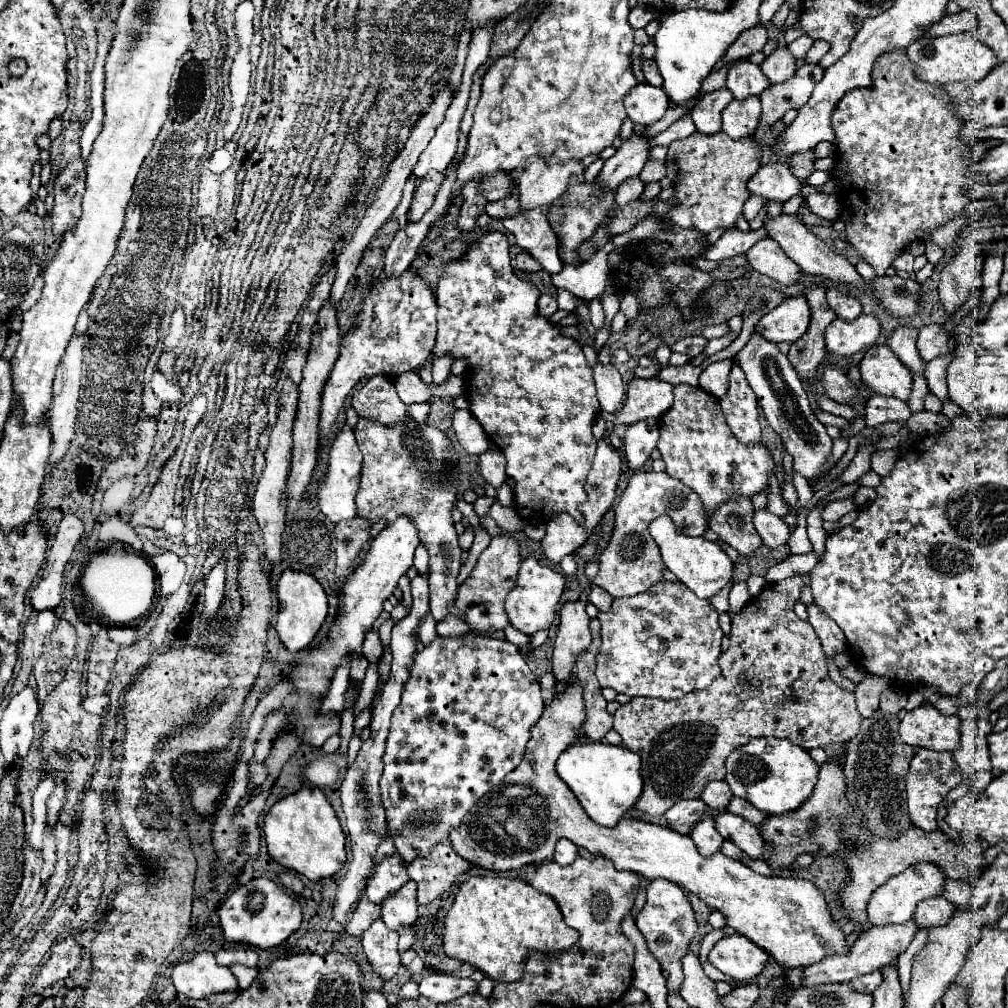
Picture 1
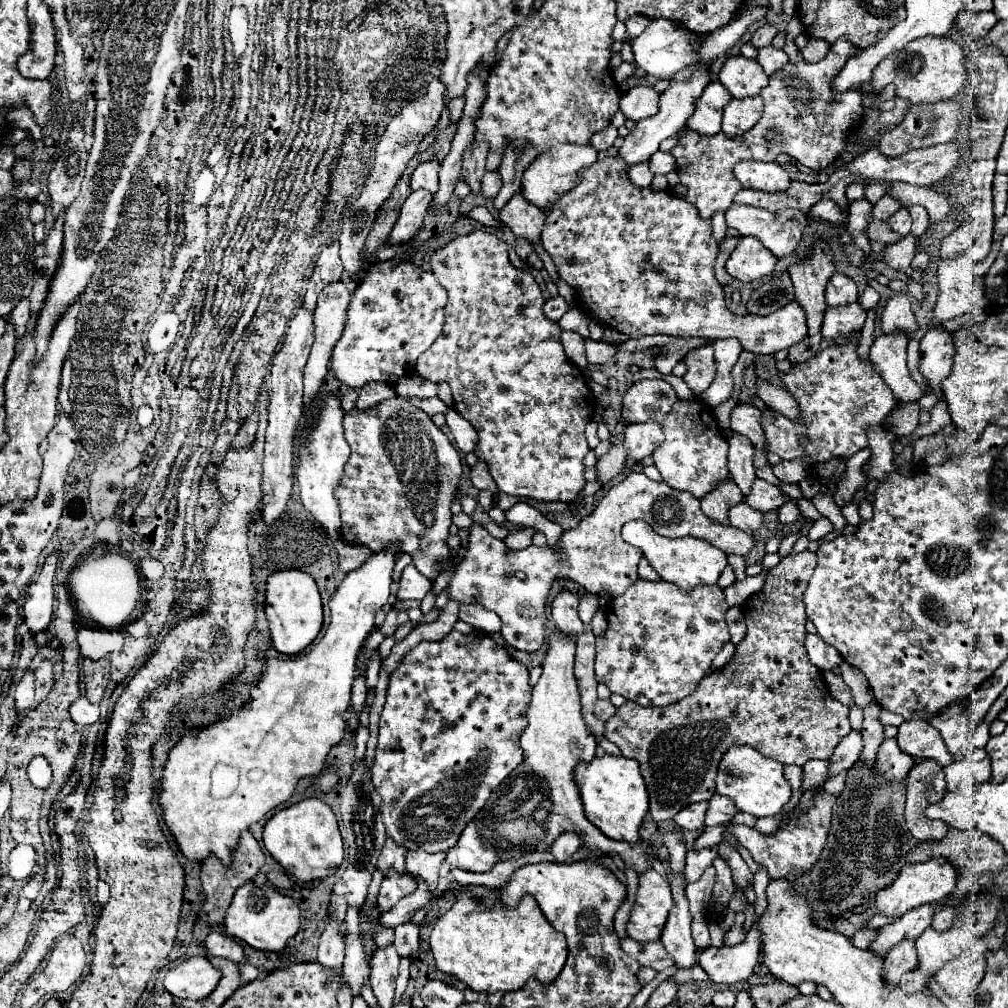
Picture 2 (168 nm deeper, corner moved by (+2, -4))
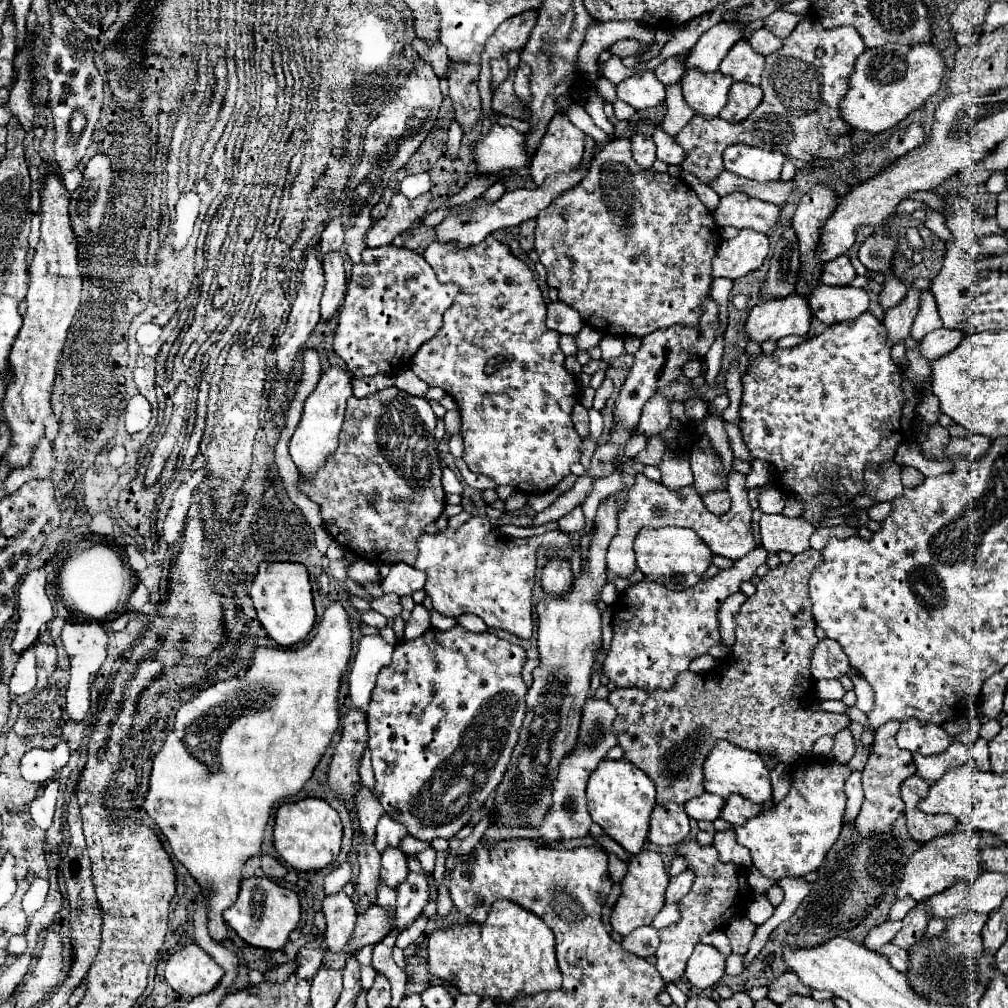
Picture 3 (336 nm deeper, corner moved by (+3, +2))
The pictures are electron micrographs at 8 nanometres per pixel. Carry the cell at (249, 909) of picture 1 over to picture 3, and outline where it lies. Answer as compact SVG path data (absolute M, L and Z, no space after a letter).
M252 876L242 880L238 900L224 910L224 920L246 944L262 950L280 950L300 920L300 900L296 892L278 886L268 878Z

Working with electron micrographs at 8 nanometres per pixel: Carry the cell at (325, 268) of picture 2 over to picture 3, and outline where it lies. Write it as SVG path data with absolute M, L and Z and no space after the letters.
M334 218L328 222L328 226L322 232L320 238L320 258L330 252L330 250L340 250L344 244L344 232L342 232L342 222L340 218Z

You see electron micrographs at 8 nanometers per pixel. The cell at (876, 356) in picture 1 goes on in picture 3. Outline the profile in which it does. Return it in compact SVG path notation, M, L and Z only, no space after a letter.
M910 286L904 300L886 312L884 326L888 330L888 340L892 344L910 336L912 322L920 310L920 294L922 294L922 290Z

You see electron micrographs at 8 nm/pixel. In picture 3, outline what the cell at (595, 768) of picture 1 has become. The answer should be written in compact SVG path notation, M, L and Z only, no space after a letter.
M602 760L600 766L592 772L586 788L588 812L602 830L614 838L626 852L638 854L644 848L650 828L650 812L654 806L654 782L636 766L626 760Z

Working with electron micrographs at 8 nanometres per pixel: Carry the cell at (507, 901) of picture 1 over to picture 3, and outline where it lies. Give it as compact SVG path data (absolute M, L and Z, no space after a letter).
M498 900L486 922L480 924L456 924L434 932L428 940L428 972L444 982L456 986L462 994L478 994L480 998L492 998L510 1004L518 996L534 996L544 990L562 988L562 974L554 954L554 936L550 928L532 912L522 910L522 906L510 900Z

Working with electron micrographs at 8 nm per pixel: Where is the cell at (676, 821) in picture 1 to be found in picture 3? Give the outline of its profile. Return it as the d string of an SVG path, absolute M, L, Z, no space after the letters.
M704 792L702 796L692 798L688 804L684 804L684 808L686 808L690 818L694 818L694 820L710 820L712 822L712 820L720 818L724 802L726 802L724 798Z

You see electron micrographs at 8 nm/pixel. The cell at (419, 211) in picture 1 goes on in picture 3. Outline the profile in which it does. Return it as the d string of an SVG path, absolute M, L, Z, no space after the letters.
M396 192L390 200L386 216L382 220L374 222L370 226L370 232L366 232L366 246L378 248L378 246L392 244L392 240L398 234L406 232L408 228L412 228L414 224L418 224L424 218L428 202L430 202L430 192L426 192L414 200Z

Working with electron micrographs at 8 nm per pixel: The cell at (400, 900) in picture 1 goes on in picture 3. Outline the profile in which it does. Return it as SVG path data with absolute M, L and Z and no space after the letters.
M386 848L382 852L382 880L390 888L396 888L406 876L408 876L406 854L398 848Z

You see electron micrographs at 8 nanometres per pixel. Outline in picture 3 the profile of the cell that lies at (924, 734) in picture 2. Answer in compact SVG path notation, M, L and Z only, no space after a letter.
M916 718L902 722L902 726L896 734L896 742L900 748L910 750L910 752L918 752L922 756L932 756L932 754L944 752L952 740L954 738L948 736L942 730L942 726L922 724Z

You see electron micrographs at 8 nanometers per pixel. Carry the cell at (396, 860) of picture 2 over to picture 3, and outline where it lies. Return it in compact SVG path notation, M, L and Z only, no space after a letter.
M382 814L382 818L378 820L378 826L376 826L376 848L378 852L382 852L384 848L388 846L394 846L398 848L400 840L406 836L406 828L402 828L402 824L390 820L390 816Z

